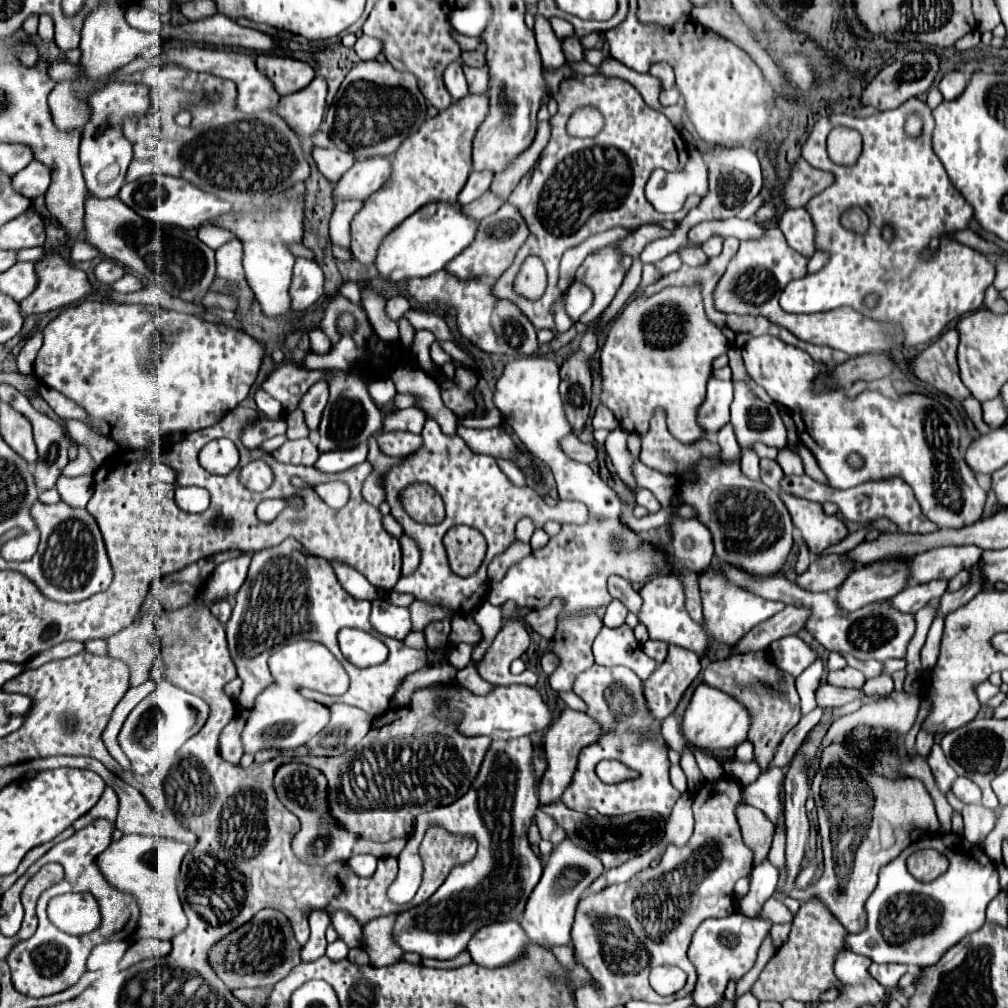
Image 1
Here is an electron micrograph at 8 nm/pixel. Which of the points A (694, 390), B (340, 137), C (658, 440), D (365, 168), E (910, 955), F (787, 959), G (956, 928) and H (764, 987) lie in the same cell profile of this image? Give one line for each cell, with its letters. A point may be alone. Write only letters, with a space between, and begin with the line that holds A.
A
B
C
D
E G
F H

